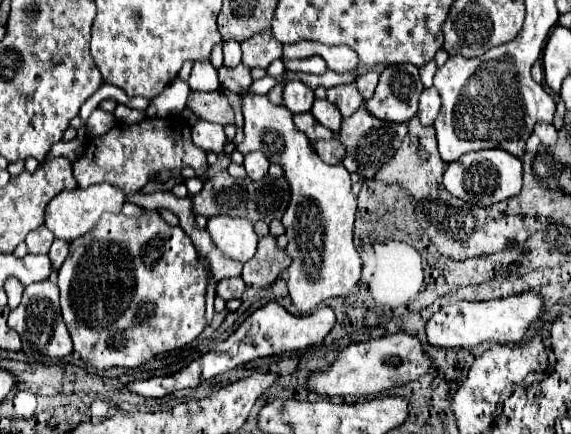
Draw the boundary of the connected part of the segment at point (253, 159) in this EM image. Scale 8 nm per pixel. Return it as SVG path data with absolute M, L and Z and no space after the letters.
M247 153L245 155L245 161L243 161L243 167L249 175L249 179L253 181L259 181L267 175L267 169L269 169L269 161L267 157L263 157L263 153Z

